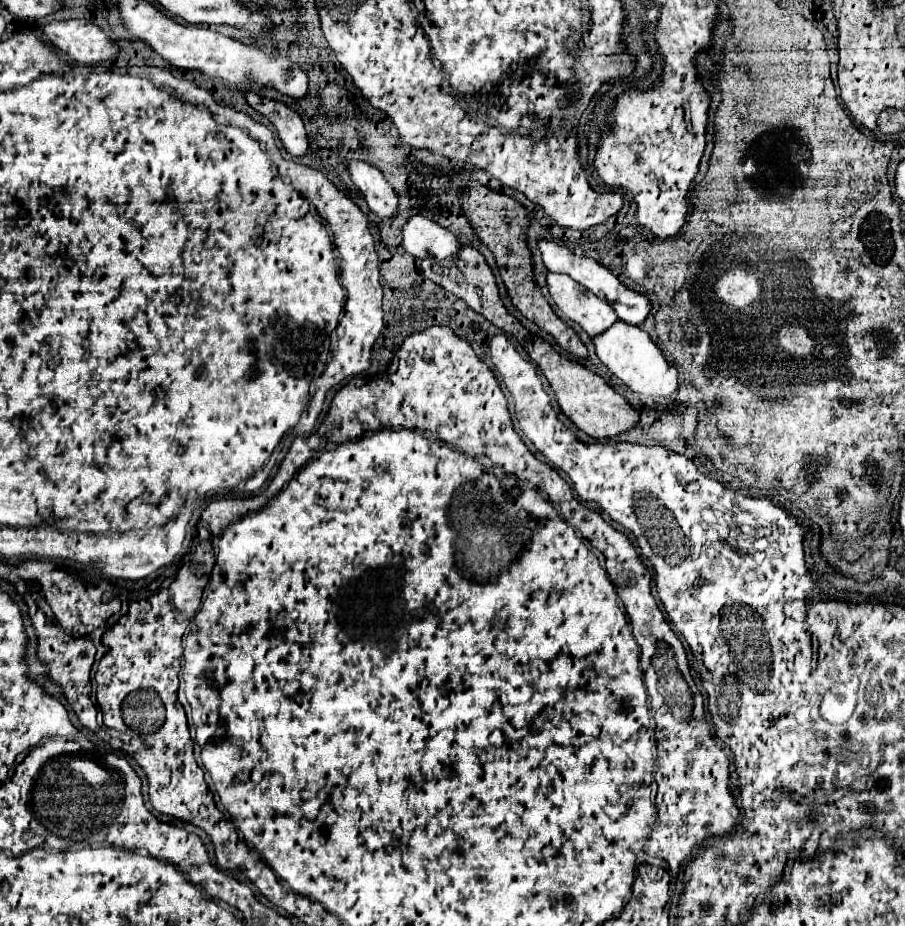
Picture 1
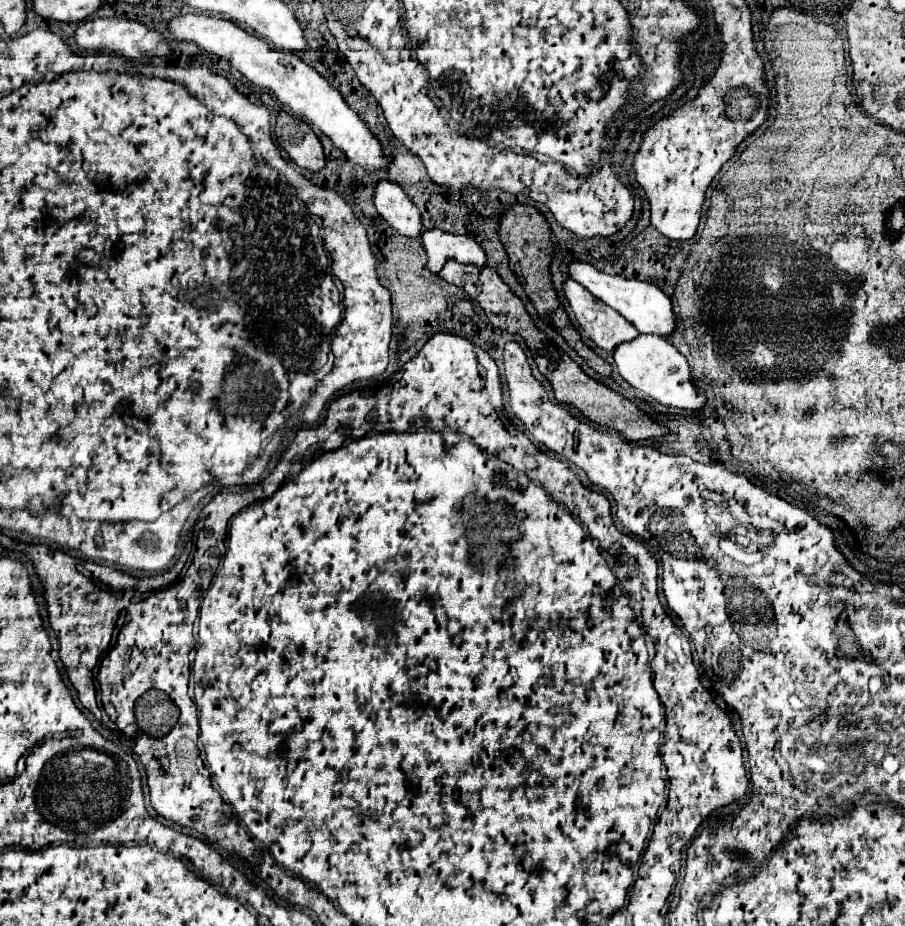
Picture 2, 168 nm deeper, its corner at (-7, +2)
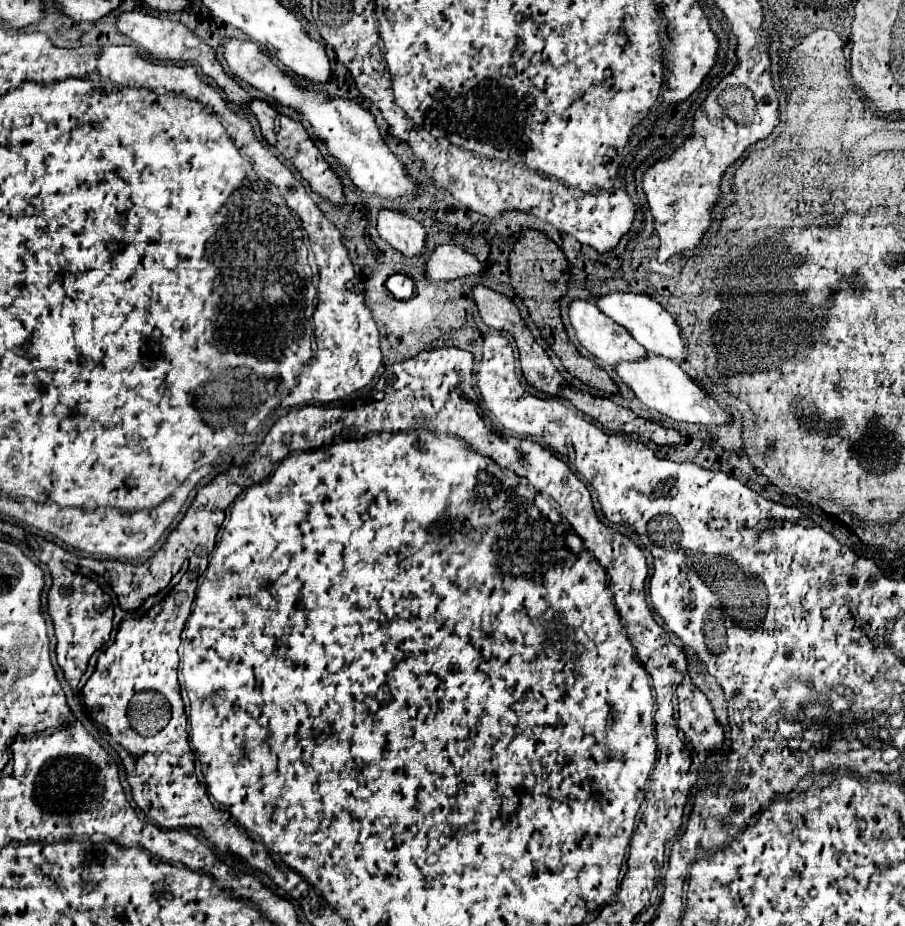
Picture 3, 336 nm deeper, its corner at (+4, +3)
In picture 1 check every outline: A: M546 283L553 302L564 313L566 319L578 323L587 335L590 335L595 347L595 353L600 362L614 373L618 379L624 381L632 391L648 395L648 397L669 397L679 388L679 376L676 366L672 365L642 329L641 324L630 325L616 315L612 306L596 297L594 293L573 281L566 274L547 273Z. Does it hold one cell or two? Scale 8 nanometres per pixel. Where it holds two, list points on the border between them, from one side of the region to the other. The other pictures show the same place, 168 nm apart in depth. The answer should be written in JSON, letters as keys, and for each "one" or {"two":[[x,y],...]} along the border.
{"A":{"two":[[618,319],[604,332],[599,332],[591,338]]}}

